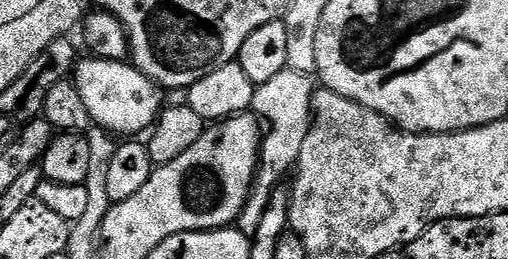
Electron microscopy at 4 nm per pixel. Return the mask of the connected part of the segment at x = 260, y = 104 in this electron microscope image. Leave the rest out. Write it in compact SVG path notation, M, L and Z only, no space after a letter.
M285 69L279 76L267 80L267 84L256 87L253 92L252 113L267 127L261 139L259 165L255 170L253 190L245 201L245 210L239 219L239 229L252 236L259 228L259 220L263 220L263 212L269 206L274 190L278 189L281 177L297 165L299 148L303 148L303 140L307 140L307 132L313 113L313 92L315 82L310 75L300 74Z

